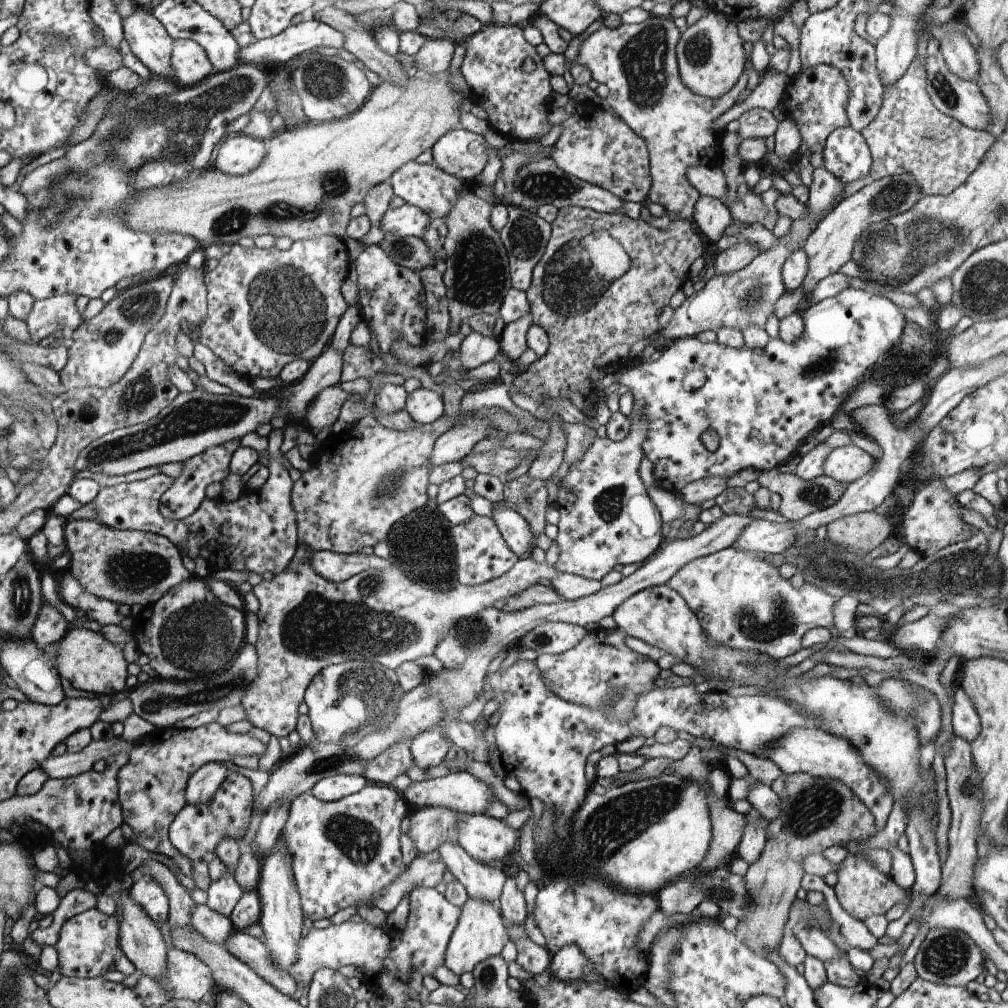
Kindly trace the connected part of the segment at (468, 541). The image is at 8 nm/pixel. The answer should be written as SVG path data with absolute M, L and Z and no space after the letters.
M472 516L468 522L462 522L451 528L455 546L456 579L468 586L480 586L503 576L519 562L518 556L508 548L496 522L488 516Z

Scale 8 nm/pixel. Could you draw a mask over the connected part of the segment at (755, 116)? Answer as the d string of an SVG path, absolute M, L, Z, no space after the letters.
M762 108L746 110L738 120L740 126L738 136L741 140L752 138L768 138L775 135L779 122L774 112Z

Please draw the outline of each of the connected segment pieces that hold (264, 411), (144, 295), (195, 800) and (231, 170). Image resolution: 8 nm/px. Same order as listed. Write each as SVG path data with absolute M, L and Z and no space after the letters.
M328 348L320 359L310 362L311 369L288 394L281 398L242 397L240 395L209 394L198 390L179 392L174 401L158 416L140 424L130 424L122 430L114 430L82 449L74 464L76 472L90 471L106 476L125 475L148 467L166 463L184 462L230 440L241 440L246 434L256 432L262 424L270 423L279 414L288 424L303 424L308 404L326 388L341 383L342 351Z
M164 274L139 286L129 286L118 292L113 300L105 304L99 314L84 319L72 336L67 336L69 358L66 367L59 373L65 389L92 386L106 390L112 384L116 384L130 370L150 328L162 320L170 290L172 290L172 276Z
M218 761L204 764L197 772L188 778L184 798L185 806L206 806L215 799L224 780L228 779L228 768L219 764Z
M231 132L216 150L213 168L226 176L248 175L266 159L268 146L262 140Z

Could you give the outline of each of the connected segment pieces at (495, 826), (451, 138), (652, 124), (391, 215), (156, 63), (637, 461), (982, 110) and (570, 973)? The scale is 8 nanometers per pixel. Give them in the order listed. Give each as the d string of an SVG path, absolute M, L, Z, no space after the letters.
M467 815L458 822L457 844L478 862L505 862L517 850L519 832L504 819L487 815Z
M453 129L432 148L433 163L462 180L476 180L488 162L488 147L483 135Z
M652 16L641 24L622 24L612 30L601 26L597 31L587 35L580 43L578 56L572 64L563 55L548 54L542 59L542 64L550 75L563 76L574 64L582 64L588 68L591 78L599 84L604 84L609 89L607 98L609 108L614 110L618 117L640 136L649 151L650 178L652 186L648 192L647 202L663 205L666 212L672 217L688 219L693 217L696 202L701 198L698 190L686 180L688 168L698 165L718 166L721 160L721 135L723 131L715 131L712 122L737 104L741 92L747 88L750 64L738 84L724 96L710 100L690 92L680 78L677 62L676 48L680 41L682 30L676 27L671 18Z
M404 204L400 208L388 210L380 222L380 230L386 234L396 234L396 236L414 236L422 238L428 226L435 223L432 216L422 212L420 208Z
M136 6L134 12L123 19L123 32L132 53L151 75L176 81L175 70L171 66L174 38L158 18Z
M634 414L631 417L630 434L614 442L606 438L597 438L594 444L586 450L584 458L570 466L566 478L560 482L558 500L554 507L560 513L558 524L559 534L556 541L560 547L560 558L555 566L559 573L570 573L583 578L600 581L610 573L614 566L621 564L636 564L646 562L656 554L656 550L662 545L661 516L659 509L650 500L647 488L639 476L639 468L643 458L642 444L648 432L648 420L644 420L644 414Z
M931 37L926 48L928 57L925 61L927 75L927 92L930 100L940 113L958 120L961 124L975 130L984 131L984 128L990 126L990 104L982 96L976 83L967 80L961 75L952 73L940 52L938 41Z
M566 944L552 955L548 970L558 980L598 980L594 974L590 974L588 958L576 944Z

